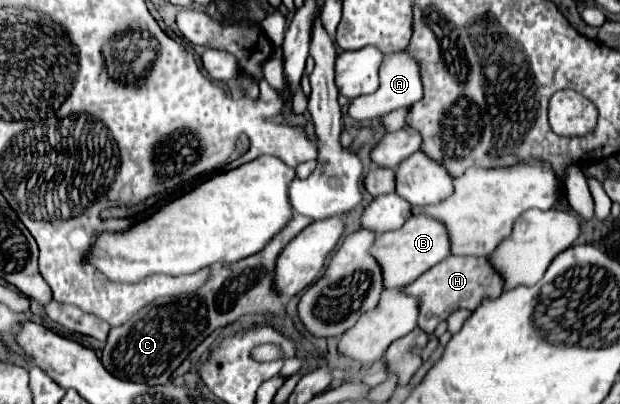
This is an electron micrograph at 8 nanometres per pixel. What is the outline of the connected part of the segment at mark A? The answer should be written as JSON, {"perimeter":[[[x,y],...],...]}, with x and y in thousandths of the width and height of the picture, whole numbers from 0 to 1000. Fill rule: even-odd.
{"perimeter":[[[637,129],[637,134],[618,144],[618,158],[611,168],[611,218],[602,233],[566,248],[560,282],[573,302],[602,297],[602,292],[615,292],[615,287],[634,277],[640,267],[660,267],[666,252],[673,252],[679,243],[682,243],[682,208],[679,208],[676,158],[653,129]]]}

